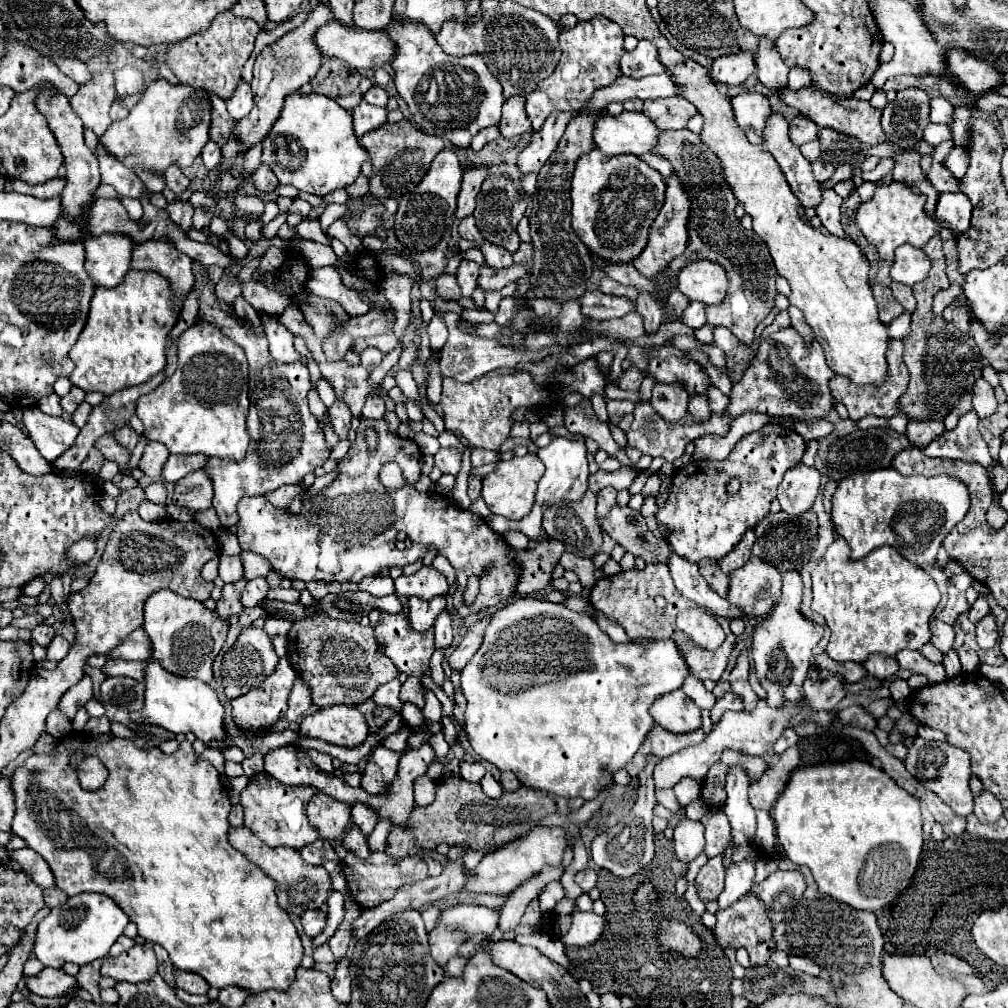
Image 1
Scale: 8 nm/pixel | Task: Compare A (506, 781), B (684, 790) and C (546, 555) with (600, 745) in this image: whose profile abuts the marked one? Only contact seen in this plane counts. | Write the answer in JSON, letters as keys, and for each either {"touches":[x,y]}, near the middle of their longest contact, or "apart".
{"A":{"touches":[515,774]},"B":"apart","C":{"touches":[525,596]}}

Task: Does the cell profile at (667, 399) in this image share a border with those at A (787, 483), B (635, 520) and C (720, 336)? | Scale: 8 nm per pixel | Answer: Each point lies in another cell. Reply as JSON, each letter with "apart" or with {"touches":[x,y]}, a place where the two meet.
{"A":"apart","B":"apart","C":"apart"}

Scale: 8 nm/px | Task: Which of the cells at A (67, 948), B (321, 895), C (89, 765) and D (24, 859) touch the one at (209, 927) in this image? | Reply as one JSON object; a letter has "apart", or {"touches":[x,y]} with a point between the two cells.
{"A":{"touches":[108,897]},"B":{"touches":[260,869]},"C":{"touches":[104,782]},"D":{"touches":[44,861]}}

